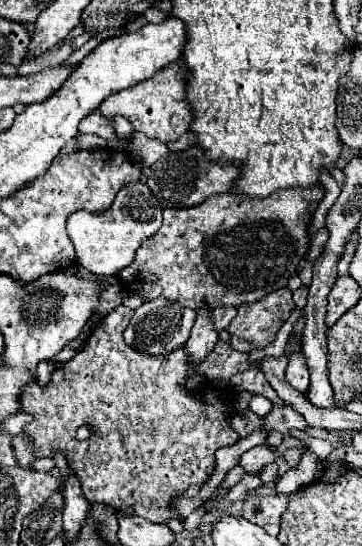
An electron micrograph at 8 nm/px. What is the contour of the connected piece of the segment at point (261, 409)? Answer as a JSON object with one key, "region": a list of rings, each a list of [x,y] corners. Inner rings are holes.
{"region":[[[254,394],[249,403],[249,409],[258,416],[266,416],[272,408],[272,403],[262,395]]]}

